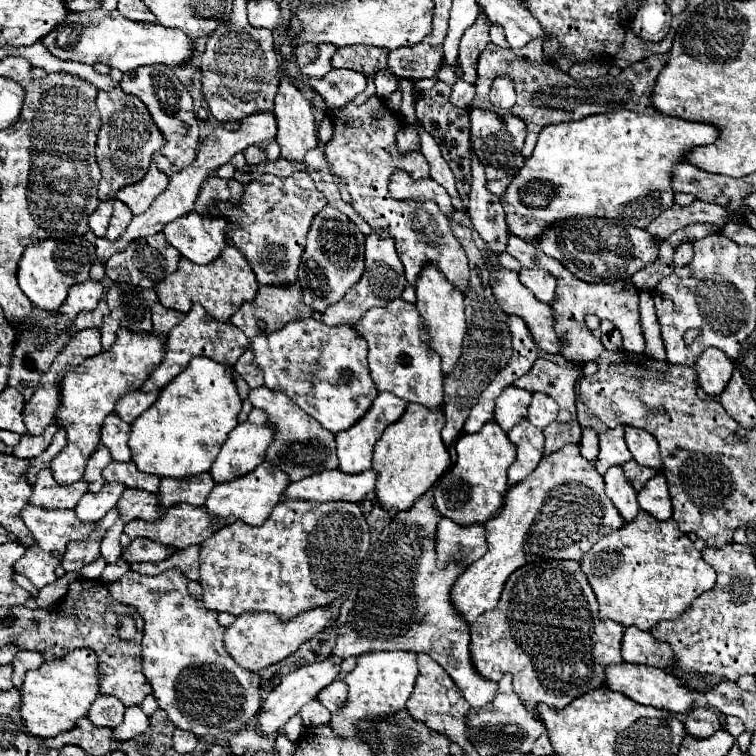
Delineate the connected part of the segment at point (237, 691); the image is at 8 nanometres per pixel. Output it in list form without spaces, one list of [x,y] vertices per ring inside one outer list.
[[[168,569],[156,577],[140,575],[128,571],[122,579],[114,581],[108,587],[110,595],[124,603],[132,605],[138,615],[144,619],[144,637],[142,637],[142,673],[150,681],[154,689],[154,697],[158,707],[164,709],[170,721],[184,731],[192,731],[198,737],[206,735],[222,735],[222,733],[236,733],[250,723],[254,713],[262,705],[260,697],[260,681],[262,677],[254,671],[240,667],[230,653],[224,649],[224,631],[218,623],[218,611],[206,609],[202,599],[194,599],[188,591],[188,577],[180,569]]]

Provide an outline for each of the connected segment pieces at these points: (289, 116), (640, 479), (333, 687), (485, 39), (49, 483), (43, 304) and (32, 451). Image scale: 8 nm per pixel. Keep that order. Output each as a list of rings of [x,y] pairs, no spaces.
[[[280,77],[280,89],[274,101],[278,119],[276,143],[282,147],[282,157],[288,161],[304,161],[304,155],[318,147],[310,101],[288,77]]]
[[[634,459],[628,461],[628,463],[624,463],[624,465],[622,465],[622,471],[624,471],[624,477],[628,479],[628,483],[630,483],[636,491],[640,491],[640,489],[644,487],[644,483],[656,475],[654,469],[642,467],[642,465],[634,463]]]
[[[336,679],[334,683],[330,683],[326,689],[322,689],[318,693],[318,699],[322,701],[322,705],[330,711],[330,713],[336,713],[338,709],[342,709],[346,705],[346,699],[348,699],[348,687],[344,681]]]
[[[480,13],[480,17],[476,19],[476,23],[464,31],[462,41],[460,41],[460,55],[458,55],[458,65],[462,69],[462,77],[460,79],[468,81],[472,85],[478,79],[478,73],[476,73],[478,55],[490,43],[490,37],[488,37],[490,25],[492,23],[486,19],[486,15]]]
[[[42,469],[38,471],[38,479],[34,483],[34,493],[30,497],[30,503],[48,509],[74,509],[86,491],[88,485],[84,483],[84,479],[70,485],[60,485],[56,483],[50,469]]]
[[[86,235],[74,237],[72,241],[56,241],[56,239],[36,241],[26,247],[18,263],[18,285],[36,307],[54,313],[66,301],[70,285],[88,279],[88,271],[94,263],[94,257],[96,247],[86,239]]]
[[[22,435],[20,443],[14,447],[14,455],[22,459],[38,457],[48,447],[48,441],[42,435]]]

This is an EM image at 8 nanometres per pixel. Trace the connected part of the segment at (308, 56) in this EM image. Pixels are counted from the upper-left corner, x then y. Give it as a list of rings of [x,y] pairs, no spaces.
[[[304,43],[304,45],[294,47],[294,61],[298,67],[312,63],[316,57],[318,57],[318,47],[314,43]]]

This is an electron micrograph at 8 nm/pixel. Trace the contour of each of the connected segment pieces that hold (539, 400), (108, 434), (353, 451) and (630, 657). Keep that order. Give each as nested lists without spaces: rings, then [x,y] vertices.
[[[534,393],[532,403],[528,405],[528,421],[532,425],[536,425],[538,429],[544,429],[546,425],[550,425],[556,413],[558,413],[558,405],[550,395]]]
[[[110,413],[102,423],[102,445],[106,445],[112,453],[114,461],[130,461],[132,453],[128,447],[130,437],[130,425],[122,423],[122,419],[116,413]]]
[[[378,393],[378,397],[374,399],[372,407],[366,411],[364,417],[360,417],[350,429],[342,431],[336,435],[336,449],[338,449],[338,459],[340,459],[340,471],[344,473],[362,473],[366,469],[372,467],[372,449],[374,443],[380,439],[382,431],[392,425],[398,417],[402,417],[404,409],[406,409],[406,401],[396,397],[394,393]]]
[[[626,627],[622,639],[622,657],[626,663],[650,665],[670,671],[676,665],[670,643],[658,641],[650,631],[638,627]]]

